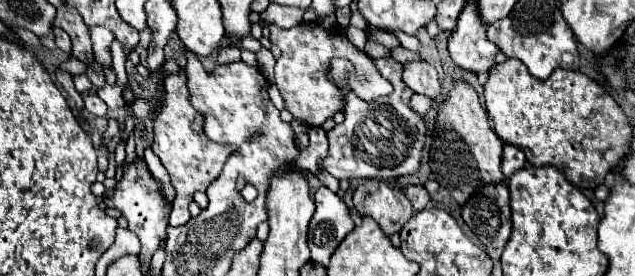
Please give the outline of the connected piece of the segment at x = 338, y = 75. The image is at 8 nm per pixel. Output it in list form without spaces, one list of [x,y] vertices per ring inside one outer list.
[[[335,58],[335,60],[331,62],[331,72],[329,72],[329,76],[333,78],[333,82],[335,82],[337,86],[345,86],[347,72],[351,72],[351,70],[353,70],[353,64],[351,64],[351,62],[347,62],[345,58]]]

